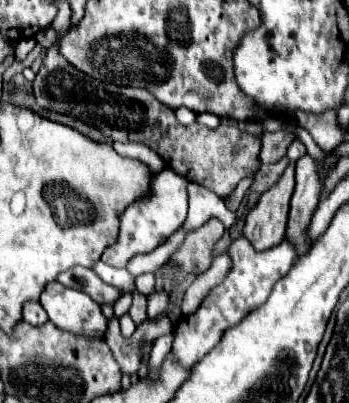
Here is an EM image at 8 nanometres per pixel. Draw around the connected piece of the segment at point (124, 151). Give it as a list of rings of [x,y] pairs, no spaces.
[[[113,142],[113,148],[121,156],[137,158],[137,160],[145,162],[147,166],[151,166],[151,170],[159,170],[159,156],[153,150],[149,150],[145,144],[121,144],[121,142]]]

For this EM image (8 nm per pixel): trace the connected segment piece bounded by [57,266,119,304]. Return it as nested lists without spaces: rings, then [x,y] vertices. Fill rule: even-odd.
[[[75,266],[63,274],[57,276],[57,282],[67,286],[67,288],[79,288],[81,292],[87,292],[95,302],[103,304],[113,304],[117,298],[119,298],[119,292],[111,286],[107,286],[93,270],[89,268],[81,268],[81,266]]]

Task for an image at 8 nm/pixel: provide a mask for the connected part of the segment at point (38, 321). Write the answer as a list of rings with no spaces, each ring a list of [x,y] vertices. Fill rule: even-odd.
[[[31,300],[31,302],[23,304],[23,320],[25,320],[27,324],[31,324],[31,326],[41,326],[41,324],[45,324],[49,318],[47,318],[47,314],[43,312],[43,306],[41,306],[39,302]]]

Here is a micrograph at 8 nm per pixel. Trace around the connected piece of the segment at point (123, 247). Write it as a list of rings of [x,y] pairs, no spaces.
[[[163,168],[159,174],[153,176],[151,182],[151,196],[145,196],[133,202],[121,214],[121,232],[113,246],[105,248],[101,260],[113,268],[125,268],[125,264],[135,254],[149,254],[159,244],[163,244],[173,232],[177,232],[185,218],[187,218],[187,180],[175,174],[171,168]]]

